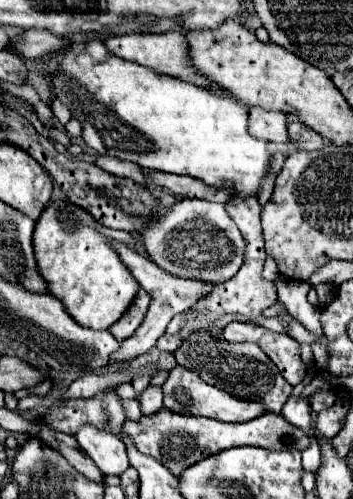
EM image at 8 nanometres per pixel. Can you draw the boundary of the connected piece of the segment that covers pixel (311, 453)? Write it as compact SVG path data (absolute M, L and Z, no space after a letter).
M310 436L310 446L306 450L302 450L302 464L304 464L304 470L316 472L316 468L320 464L320 446L318 446L316 436Z

